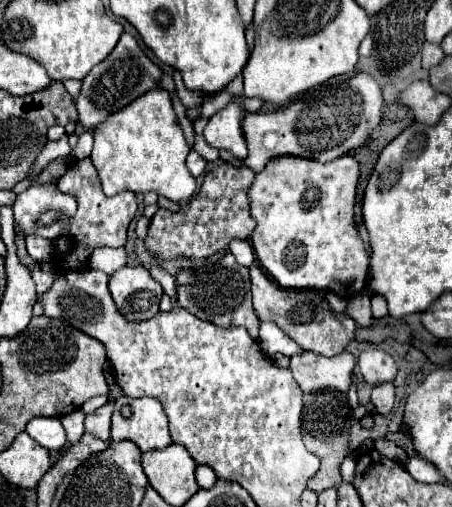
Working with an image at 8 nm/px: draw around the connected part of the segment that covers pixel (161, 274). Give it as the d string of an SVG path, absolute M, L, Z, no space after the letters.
M150 267L150 273L156 273L156 279L158 279L158 283L162 285L162 289L164 289L164 293L176 293L176 285L174 285L174 277L166 271L166 269L162 269L162 267Z

